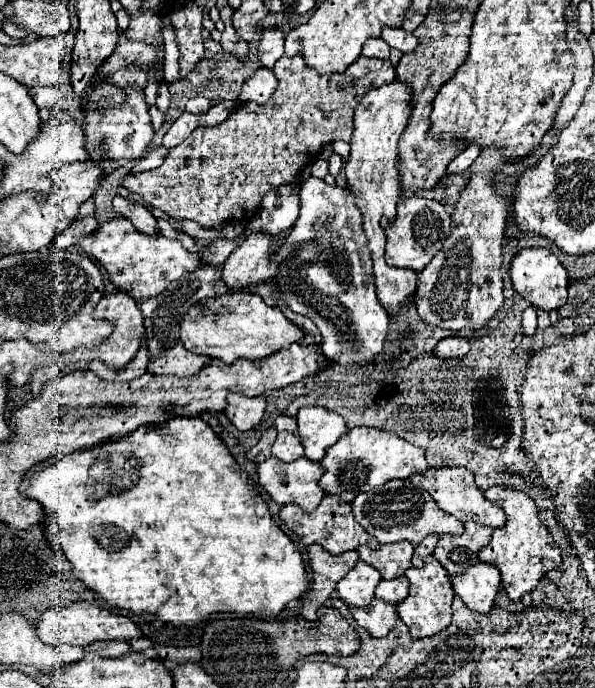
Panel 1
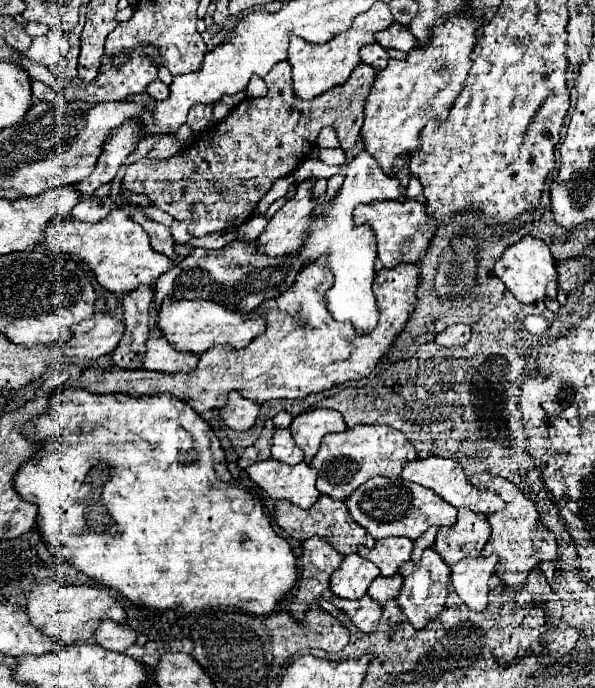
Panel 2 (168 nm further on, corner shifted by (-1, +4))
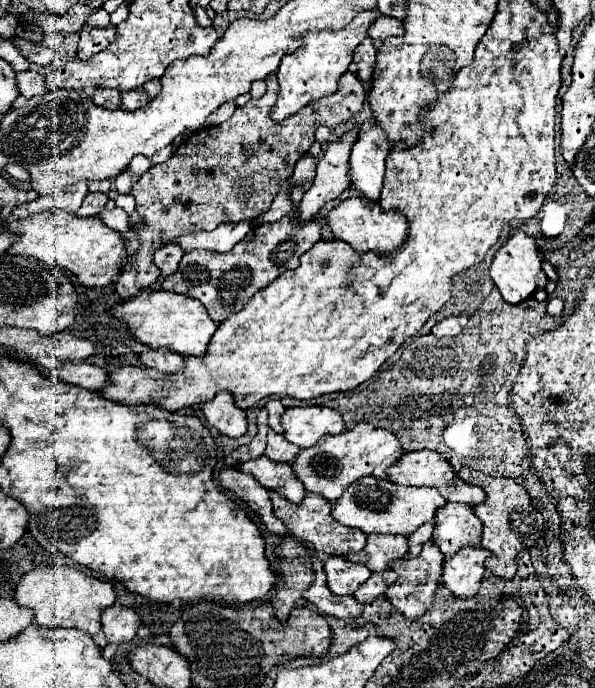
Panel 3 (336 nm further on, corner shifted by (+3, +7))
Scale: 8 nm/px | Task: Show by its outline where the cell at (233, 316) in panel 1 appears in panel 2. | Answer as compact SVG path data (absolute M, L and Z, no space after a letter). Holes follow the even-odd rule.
M205 299L163 301L161 311L159 311L159 321L157 321L157 327L163 331L165 339L171 341L171 345L177 345L179 351L191 351L195 355L205 353L209 347L213 347L217 343L231 345L235 349L243 349L265 331L265 325L267 323L265 323L263 315L253 317L253 313L231 311L221 303L205 301Z

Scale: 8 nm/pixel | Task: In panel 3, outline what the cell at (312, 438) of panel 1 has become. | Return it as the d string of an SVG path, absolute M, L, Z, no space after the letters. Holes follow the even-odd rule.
M295 406L281 416L283 434L299 448L313 446L323 434L339 434L345 430L341 414L327 406Z

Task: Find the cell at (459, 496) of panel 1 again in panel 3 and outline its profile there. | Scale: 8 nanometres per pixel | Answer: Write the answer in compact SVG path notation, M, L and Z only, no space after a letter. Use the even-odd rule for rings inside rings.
M417 450L417 452L403 452L401 458L387 468L387 476L391 482L395 484L403 484L403 486L431 486L431 488L437 488L439 494L447 500L447 502L463 502L463 504L469 504L469 506L475 506L479 502L483 502L485 498L485 492L479 488L479 486L473 486L473 484L467 484L463 482L455 472L453 468L449 466L447 460L443 460L437 452L431 452L431 450Z

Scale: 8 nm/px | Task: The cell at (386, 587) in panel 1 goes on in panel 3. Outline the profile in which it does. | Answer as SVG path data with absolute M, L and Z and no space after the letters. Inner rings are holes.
M393 570L371 574L371 578L367 578L367 582L363 582L363 586L359 586L359 590L355 590L353 596L357 602L367 604L379 596L385 596L385 590L395 582L397 582L397 574Z

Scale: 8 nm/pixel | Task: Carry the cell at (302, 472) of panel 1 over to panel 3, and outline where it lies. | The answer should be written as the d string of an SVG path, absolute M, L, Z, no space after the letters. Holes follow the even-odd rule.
M259 456L255 460L243 462L241 470L253 474L257 482L263 484L267 490L277 490L281 496L285 496L291 502L301 502L305 496L305 488L293 476L289 464L271 462L267 456Z

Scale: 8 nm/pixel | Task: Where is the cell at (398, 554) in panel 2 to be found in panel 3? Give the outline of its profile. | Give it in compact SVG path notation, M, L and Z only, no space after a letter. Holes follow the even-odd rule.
M369 534L367 546L361 552L349 552L345 558L355 564L365 564L371 572L385 572L389 564L407 554L405 536Z

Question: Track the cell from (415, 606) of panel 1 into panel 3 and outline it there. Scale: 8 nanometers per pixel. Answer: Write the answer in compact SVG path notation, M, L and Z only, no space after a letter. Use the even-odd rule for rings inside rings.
M427 542L417 558L401 558L401 560L391 562L389 568L397 572L397 582L387 588L387 598L391 600L391 604L399 612L403 612L405 618L409 618L409 620L421 618L423 612L431 606L433 592L439 586L439 578L441 578L441 570L443 570L443 560L445 560L445 556L437 548L437 544L435 542Z

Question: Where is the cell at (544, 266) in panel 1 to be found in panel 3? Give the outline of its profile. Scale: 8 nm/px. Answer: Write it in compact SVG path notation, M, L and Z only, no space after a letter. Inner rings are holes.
M517 228L511 230L507 242L497 250L489 272L491 272L491 278L493 278L495 286L499 288L501 296L511 304L523 302L535 290L545 288L545 284L547 284L547 276L541 268L541 258L539 258L539 250L537 250L535 240L531 236L527 236L523 230L517 230Z

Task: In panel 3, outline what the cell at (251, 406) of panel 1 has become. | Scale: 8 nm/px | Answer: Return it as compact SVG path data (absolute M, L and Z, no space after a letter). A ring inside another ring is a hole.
M219 392L213 400L203 404L203 416L221 434L239 438L247 432L247 418L245 418L245 412L233 404L235 402L231 394Z

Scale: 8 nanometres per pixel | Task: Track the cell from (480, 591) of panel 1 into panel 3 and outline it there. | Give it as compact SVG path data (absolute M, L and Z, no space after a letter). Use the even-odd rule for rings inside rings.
M465 546L455 556L445 558L441 582L459 598L473 598L479 592L479 582L485 572L485 558L489 550L477 546Z

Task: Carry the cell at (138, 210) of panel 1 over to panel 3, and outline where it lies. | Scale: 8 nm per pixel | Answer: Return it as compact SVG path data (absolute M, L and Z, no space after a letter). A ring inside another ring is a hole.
M177 244L161 246L161 248L155 252L155 264L157 264L157 268L161 270L163 276L169 276L169 274L177 272L183 254L185 254L185 252L183 252Z

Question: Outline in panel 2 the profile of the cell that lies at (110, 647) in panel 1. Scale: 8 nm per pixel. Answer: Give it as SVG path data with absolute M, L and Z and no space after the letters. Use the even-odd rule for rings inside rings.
M103 621L95 631L95 641L101 647L119 653L129 649L135 643L135 637L137 633L129 625L115 625L113 621Z

